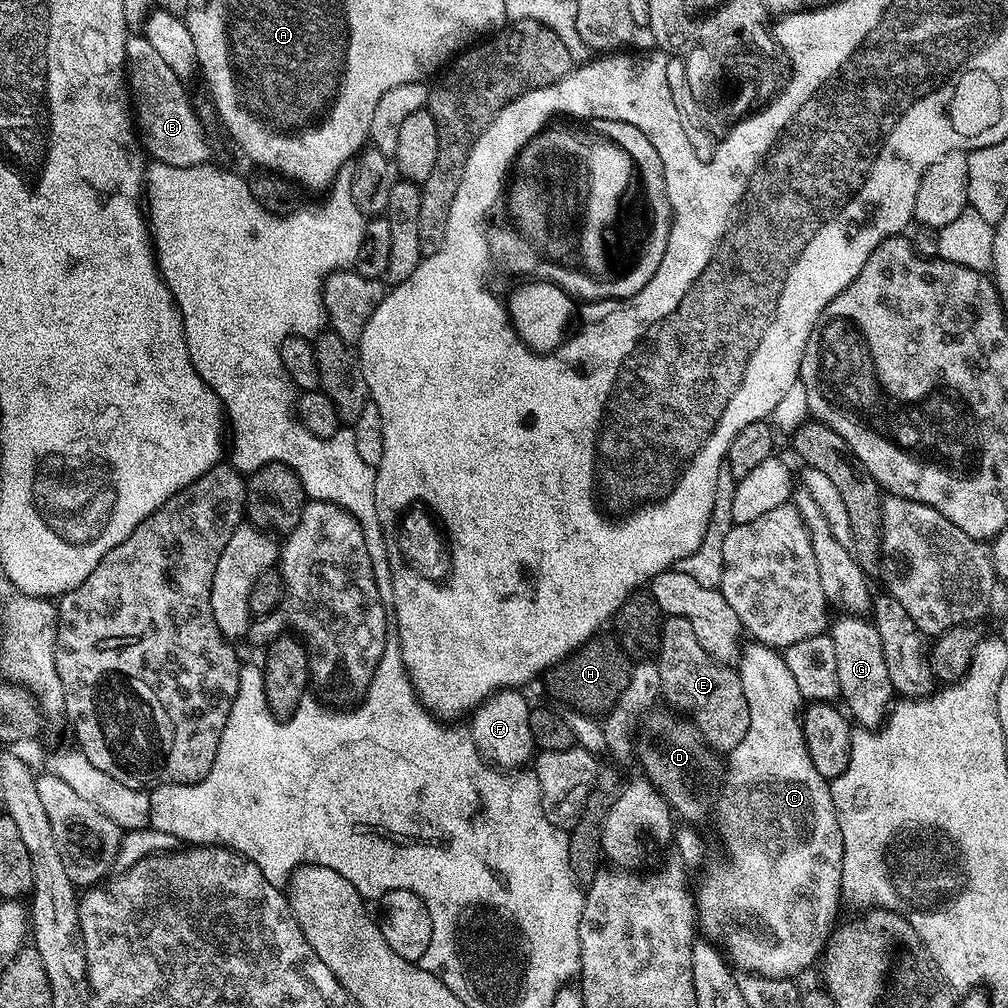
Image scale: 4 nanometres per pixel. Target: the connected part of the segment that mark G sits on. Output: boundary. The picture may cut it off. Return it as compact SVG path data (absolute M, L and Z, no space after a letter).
M840 614L837 617L831 621L830 635L838 662L839 699L844 700L847 715L857 725L875 730L884 723L894 703L890 674L886 670L886 654L882 654L882 638L878 638L878 630L871 619L863 615Z

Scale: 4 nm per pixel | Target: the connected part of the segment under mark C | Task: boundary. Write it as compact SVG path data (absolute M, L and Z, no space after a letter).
M748 642L748 645L741 647L738 652L738 687L746 693L746 702L750 705L750 730L746 730L746 738L742 738L742 742L738 742L738 746L732 749L731 752L727 753L726 760L728 760L728 766L731 770L732 776L732 792L728 792L724 796L724 838L728 841L730 846L729 858L732 859L732 864L728 864L720 872L720 877L716 880L716 893L708 896L703 901L699 901L699 915L704 916L709 920L710 923L716 927L718 935L724 939L723 947L727 949L731 959L737 962L737 967L744 969L749 972L757 972L760 976L783 976L785 978L796 978L799 977L799 972L803 968L811 966L812 962L816 961L821 957L824 945L828 942L828 937L831 936L834 925L837 923L836 915L840 912L840 896L842 897L842 885L844 882L844 843L842 842L842 830L838 826L838 818L836 817L836 811L834 810L834 802L832 801L832 789L829 781L822 778L822 774L818 774L818 770L814 767L814 762L810 762L810 750L806 750L806 742L804 741L804 729L802 727L802 697L798 690L798 685L794 683L794 674L790 674L790 666L786 666L783 655L777 649L769 648L766 644L759 644L757 642Z

